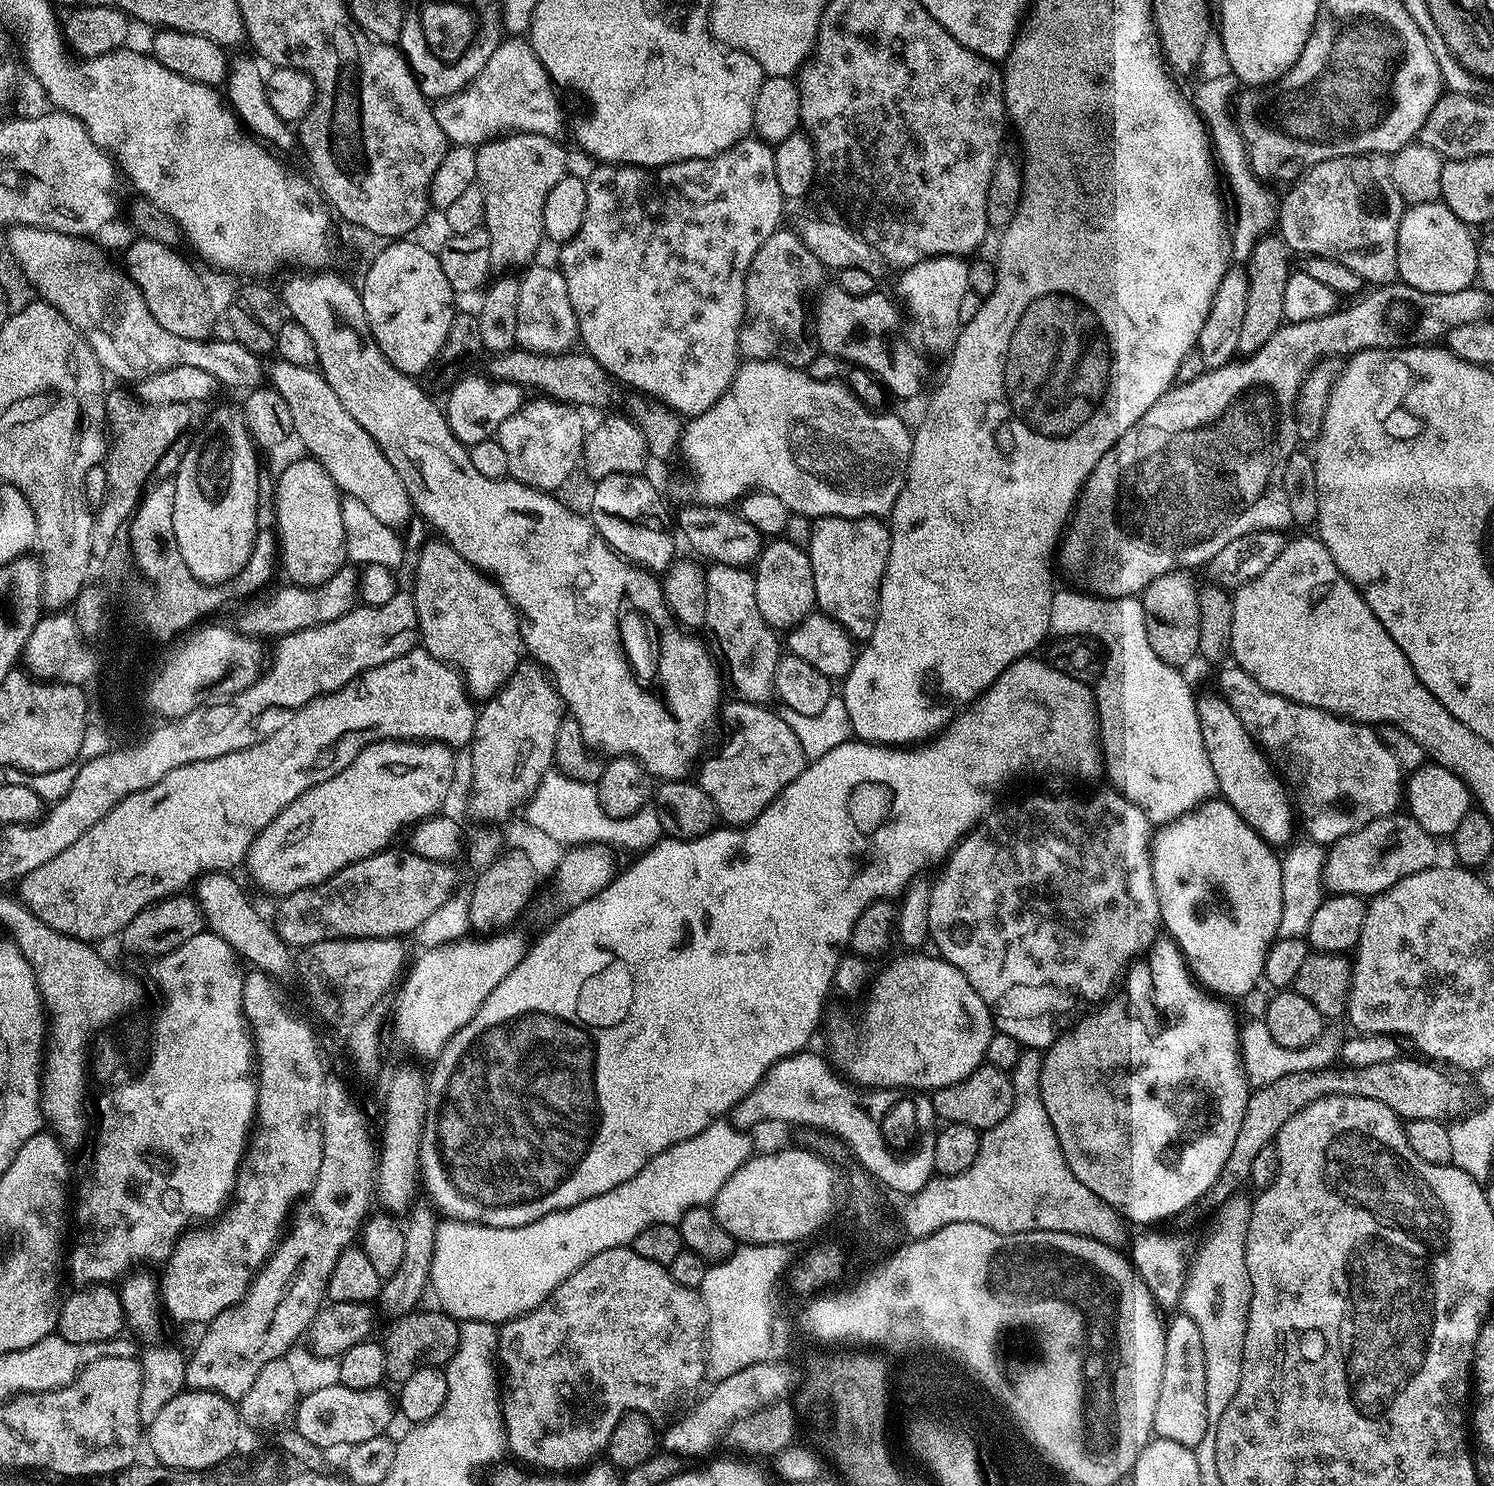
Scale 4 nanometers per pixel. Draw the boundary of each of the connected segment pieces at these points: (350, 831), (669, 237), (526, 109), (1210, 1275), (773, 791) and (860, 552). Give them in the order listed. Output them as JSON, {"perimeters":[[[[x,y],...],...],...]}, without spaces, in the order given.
{"perimeters":[[[[379,740],[377,744],[366,746],[346,770],[294,798],[294,802],[290,802],[290,806],[254,838],[246,861],[253,882],[275,898],[283,898],[303,888],[325,883],[346,866],[385,851],[403,828],[411,829],[443,809],[440,807],[452,788],[452,775],[456,772],[456,760],[452,756],[455,756],[453,749],[439,742]]],[[[745,138],[736,143],[734,147],[726,149],[716,156],[706,156],[702,160],[683,160],[673,164],[661,164],[658,168],[645,168],[638,164],[609,164],[607,162],[601,163],[596,167],[600,168],[594,169],[589,176],[586,176],[586,198],[588,201],[586,202],[586,218],[582,222],[582,230],[578,230],[578,234],[559,249],[560,261],[558,261],[558,267],[566,278],[566,294],[570,294],[570,306],[574,306],[579,339],[581,341],[584,339],[585,345],[583,344],[583,347],[588,355],[593,356],[608,371],[609,376],[615,378],[619,383],[621,380],[622,383],[629,384],[632,387],[629,389],[635,390],[645,397],[661,400],[666,407],[671,408],[673,412],[681,417],[691,418],[702,414],[706,410],[710,410],[710,406],[714,406],[714,402],[718,402],[718,398],[722,398],[722,394],[732,385],[732,379],[736,377],[738,353],[740,351],[738,334],[740,333],[740,322],[744,317],[744,283],[746,282],[746,274],[750,270],[750,262],[754,262],[754,254],[758,254],[758,246],[762,246],[762,242],[766,242],[766,238],[770,238],[770,234],[774,234],[781,227],[780,215],[784,212],[786,201],[782,190],[778,190],[778,174],[774,174],[773,145],[766,144],[759,138]]],[[[524,38],[505,39],[490,54],[490,62],[473,78],[468,87],[446,96],[435,105],[438,126],[453,145],[479,146],[505,134],[529,132],[539,136],[559,137],[560,100],[548,71],[542,66],[531,43]]],[[[1244,1194],[1231,1196],[1221,1208],[1215,1209],[1216,1221],[1196,1257],[1191,1257],[1184,1292],[1180,1295],[1183,1315],[1189,1316],[1198,1326],[1198,1334],[1202,1334],[1206,1350],[1206,1412],[1212,1420],[1220,1420],[1226,1414],[1226,1406],[1238,1394],[1238,1382],[1242,1382],[1244,1339],[1252,1297],[1252,1283],[1246,1270],[1246,1230],[1251,1213],[1252,1200]]],[[[733,699],[731,703],[725,703],[722,708],[722,720],[732,727],[728,745],[717,756],[710,757],[708,761],[705,759],[699,765],[698,783],[702,790],[706,790],[706,794],[710,794],[716,815],[725,825],[743,826],[756,820],[758,814],[762,814],[762,810],[766,810],[766,806],[770,806],[770,802],[774,802],[774,798],[778,798],[782,790],[786,790],[786,786],[790,786],[790,782],[804,772],[806,757],[794,730],[782,722],[779,711],[759,704],[747,704],[744,700]]],[[[821,516],[813,523],[812,537],[806,549],[810,562],[812,563],[812,573],[814,574],[814,590],[816,591],[816,608],[823,612],[825,616],[834,618],[839,622],[849,634],[857,641],[866,642],[874,634],[874,626],[880,617],[880,583],[884,577],[884,571],[888,565],[888,555],[890,554],[890,542],[892,541],[892,534],[889,525],[880,518],[869,518],[866,516],[859,516],[857,520],[850,518],[842,518],[841,516]]]]}

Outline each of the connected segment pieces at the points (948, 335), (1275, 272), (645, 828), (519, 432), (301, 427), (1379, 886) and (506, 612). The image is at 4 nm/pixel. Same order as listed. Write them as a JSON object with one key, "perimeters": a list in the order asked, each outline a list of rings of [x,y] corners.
{"perimeters":[[[[935,256],[914,266],[903,269],[897,276],[895,297],[902,300],[904,308],[915,326],[921,342],[932,350],[938,350],[942,345],[951,348],[960,336],[961,324],[959,323],[958,309],[961,299],[968,292],[969,270],[965,259],[956,256]]],[[[1269,234],[1257,242],[1252,257],[1246,261],[1248,273],[1248,297],[1246,298],[1246,314],[1242,314],[1242,331],[1238,333],[1237,353],[1245,357],[1253,356],[1285,323],[1283,303],[1290,267],[1288,267],[1290,249],[1279,235]]],[[[555,770],[548,771],[542,778],[538,790],[526,805],[527,812],[526,820],[529,823],[550,834],[563,846],[618,844],[622,848],[629,848],[632,854],[643,854],[664,836],[655,807],[643,808],[638,810],[638,814],[622,820],[610,818],[610,814],[602,810],[602,802],[598,802],[598,794],[593,785],[574,782]]],[[[551,398],[529,399],[517,412],[494,434],[494,439],[500,443],[502,450],[506,450],[506,458],[510,461],[508,476],[519,484],[525,484],[536,488],[539,492],[555,493],[570,478],[570,474],[581,467],[584,455],[584,438],[586,435],[586,423],[579,416],[573,405],[557,402]]],[[[281,359],[275,363],[270,384],[282,398],[286,398],[295,439],[304,443],[308,451],[305,453],[323,466],[345,497],[362,502],[362,506],[366,506],[366,510],[387,528],[399,529],[400,524],[414,516],[414,509],[402,478],[398,478],[398,470],[390,466],[374,438],[350,418],[346,406],[338,402],[338,394],[330,390],[323,374],[316,368],[290,366],[290,362]]],[[[1393,814],[1383,816],[1358,830],[1354,834],[1346,834],[1330,845],[1324,854],[1323,887],[1329,893],[1338,896],[1362,896],[1371,898],[1380,892],[1385,892],[1394,882],[1406,878],[1410,874],[1418,874],[1427,868],[1437,867],[1436,844],[1437,837],[1431,836],[1411,815]]],[[[436,538],[420,552],[414,599],[424,651],[455,667],[473,701],[491,700],[514,675],[516,665],[522,660],[520,616],[506,594],[491,576],[473,568],[462,554]]]]}

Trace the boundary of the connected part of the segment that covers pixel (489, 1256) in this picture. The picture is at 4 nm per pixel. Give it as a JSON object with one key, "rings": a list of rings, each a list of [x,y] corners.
{"rings":[[[721,1118],[706,1126],[694,1138],[686,1138],[658,1154],[630,1182],[606,1190],[606,1194],[578,1202],[566,1210],[546,1214],[529,1224],[517,1228],[495,1228],[485,1224],[467,1224],[464,1220],[444,1218],[437,1223],[434,1234],[432,1265],[428,1267],[430,1292],[436,1295],[439,1311],[448,1313],[458,1322],[481,1320],[497,1326],[505,1320],[524,1316],[534,1310],[574,1270],[583,1264],[591,1264],[603,1252],[611,1248],[631,1245],[642,1230],[655,1224],[679,1225],[680,1220],[691,1208],[711,1205],[718,1190],[753,1155],[752,1140],[747,1131],[734,1127],[727,1119]]]}

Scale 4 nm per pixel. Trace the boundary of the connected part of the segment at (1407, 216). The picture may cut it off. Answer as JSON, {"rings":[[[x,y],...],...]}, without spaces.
{"rings":[[[1426,202],[1405,207],[1398,226],[1396,243],[1396,274],[1403,283],[1423,292],[1450,294],[1454,290],[1473,287],[1476,280],[1477,237],[1472,237],[1473,229],[1461,222],[1443,202]]]}

